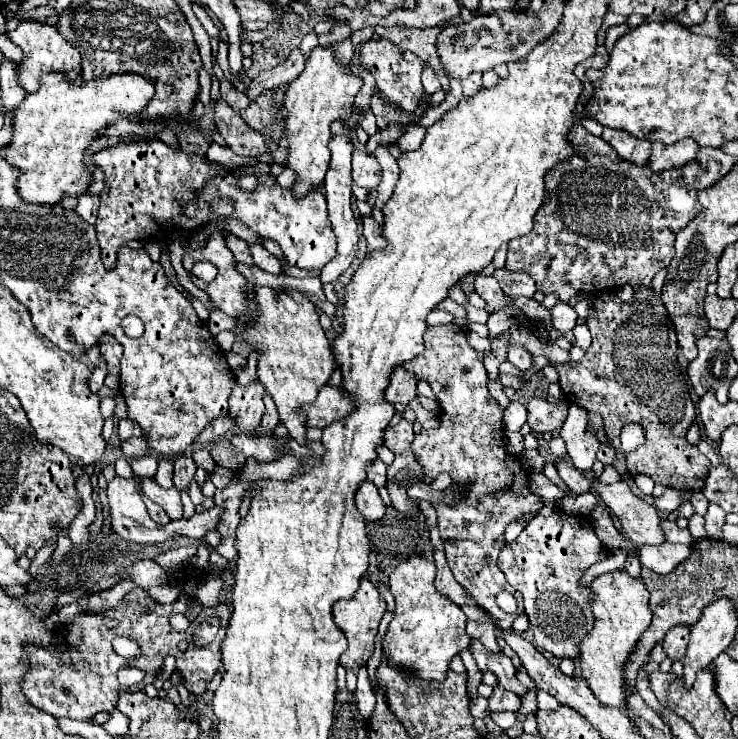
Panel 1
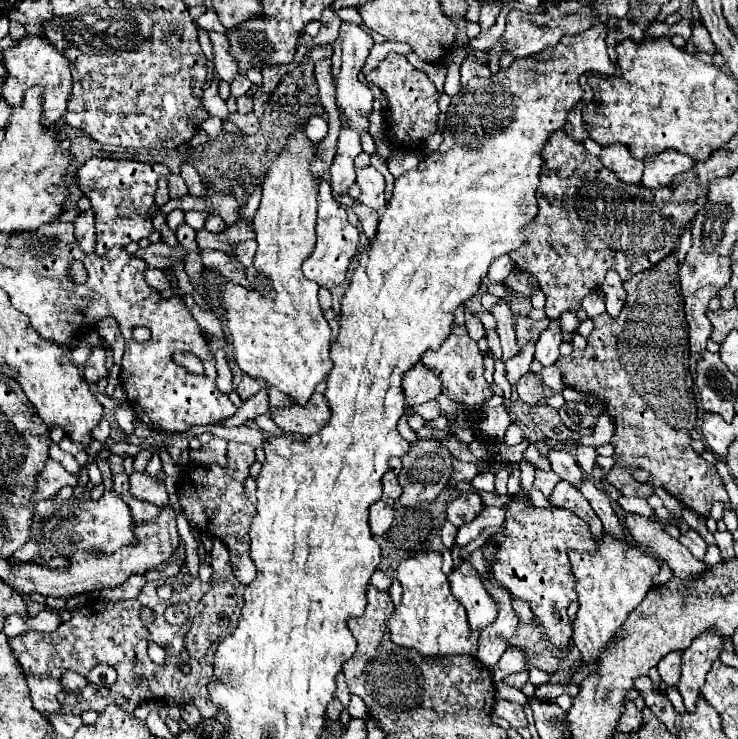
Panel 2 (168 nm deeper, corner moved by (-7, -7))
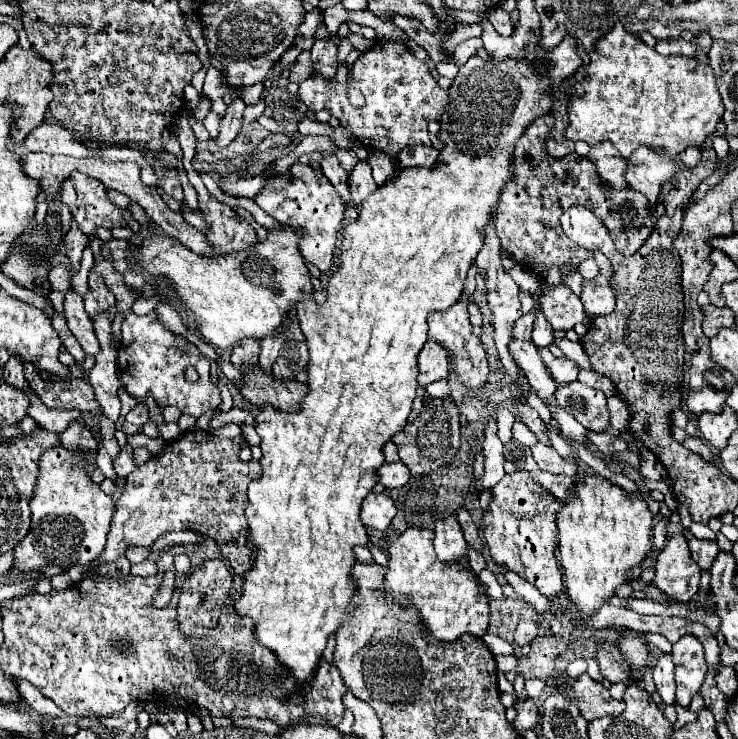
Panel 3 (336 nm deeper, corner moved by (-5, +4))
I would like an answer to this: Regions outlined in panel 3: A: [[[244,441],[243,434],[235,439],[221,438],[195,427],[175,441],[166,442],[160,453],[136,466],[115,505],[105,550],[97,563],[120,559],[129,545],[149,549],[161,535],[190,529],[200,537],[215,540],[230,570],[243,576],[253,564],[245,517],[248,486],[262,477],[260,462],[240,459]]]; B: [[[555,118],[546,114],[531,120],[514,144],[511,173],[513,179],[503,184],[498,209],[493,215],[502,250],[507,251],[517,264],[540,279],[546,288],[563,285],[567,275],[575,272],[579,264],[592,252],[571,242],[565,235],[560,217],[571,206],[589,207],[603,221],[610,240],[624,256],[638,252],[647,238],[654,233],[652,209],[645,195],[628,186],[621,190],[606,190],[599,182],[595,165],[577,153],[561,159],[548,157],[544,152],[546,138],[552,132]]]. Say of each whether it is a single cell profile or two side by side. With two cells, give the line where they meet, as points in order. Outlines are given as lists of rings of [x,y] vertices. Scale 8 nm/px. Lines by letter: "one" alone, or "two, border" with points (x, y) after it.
A: one
B: one

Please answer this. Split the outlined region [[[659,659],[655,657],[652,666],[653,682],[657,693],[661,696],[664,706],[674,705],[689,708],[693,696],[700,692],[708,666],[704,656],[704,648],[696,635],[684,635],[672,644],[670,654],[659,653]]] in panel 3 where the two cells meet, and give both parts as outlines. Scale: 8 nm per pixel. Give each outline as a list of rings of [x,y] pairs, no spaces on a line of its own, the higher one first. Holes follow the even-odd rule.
[[[684,635],[672,644],[670,654],[676,683],[675,703],[689,708],[693,696],[700,692],[708,670],[703,645],[696,635]]]
[[[659,653],[652,666],[653,682],[657,693],[661,696],[664,706],[674,705],[676,683],[674,678],[674,664],[671,654]]]

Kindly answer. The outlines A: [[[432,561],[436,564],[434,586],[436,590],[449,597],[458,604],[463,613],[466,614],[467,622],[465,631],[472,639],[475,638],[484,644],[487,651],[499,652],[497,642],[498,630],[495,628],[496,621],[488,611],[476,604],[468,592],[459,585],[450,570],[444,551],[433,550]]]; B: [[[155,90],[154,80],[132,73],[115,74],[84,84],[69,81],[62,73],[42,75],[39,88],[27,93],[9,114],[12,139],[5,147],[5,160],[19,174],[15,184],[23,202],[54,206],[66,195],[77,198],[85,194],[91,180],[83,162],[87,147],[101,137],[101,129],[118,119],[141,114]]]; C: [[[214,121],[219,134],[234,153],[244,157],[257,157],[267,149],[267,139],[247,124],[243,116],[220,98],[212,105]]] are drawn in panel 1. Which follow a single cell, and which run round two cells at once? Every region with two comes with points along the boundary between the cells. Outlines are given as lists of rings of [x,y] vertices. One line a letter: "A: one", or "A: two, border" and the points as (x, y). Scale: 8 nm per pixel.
A: two, border (467, 620), (489, 620), (494, 624)
B: one
C: one

